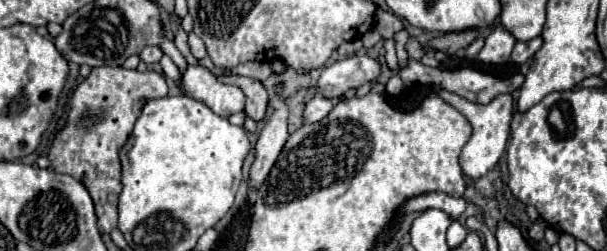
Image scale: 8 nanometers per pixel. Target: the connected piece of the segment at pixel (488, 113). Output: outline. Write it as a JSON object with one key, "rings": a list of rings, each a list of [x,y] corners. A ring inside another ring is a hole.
{"rings":[[[437,90],[437,94],[445,102],[449,102],[453,108],[457,108],[471,122],[473,134],[471,134],[471,138],[467,140],[467,144],[461,150],[459,164],[461,164],[461,170],[463,170],[465,176],[469,176],[471,180],[479,180],[489,170],[493,170],[493,166],[499,162],[501,154],[505,152],[507,138],[509,138],[509,124],[511,124],[513,112],[515,112],[513,98],[509,94],[499,94],[489,104],[475,104],[475,102],[469,102],[469,100],[461,98],[461,96],[453,94],[453,92],[447,92],[447,90]]]}

